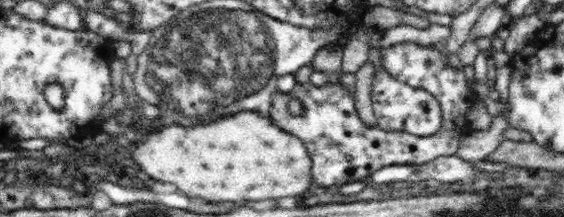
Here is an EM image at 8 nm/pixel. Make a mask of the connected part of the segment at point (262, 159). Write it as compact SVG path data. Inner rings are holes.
M242 111L232 117L222 117L210 125L198 127L182 127L170 125L136 147L134 161L146 171L150 177L174 183L180 191L190 197L202 197L206 201L264 201L264 199L280 199L302 195L312 183L311 160L306 144L298 137L283 131L271 120L258 112Z

